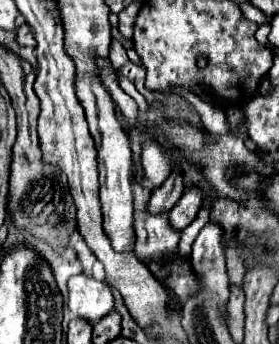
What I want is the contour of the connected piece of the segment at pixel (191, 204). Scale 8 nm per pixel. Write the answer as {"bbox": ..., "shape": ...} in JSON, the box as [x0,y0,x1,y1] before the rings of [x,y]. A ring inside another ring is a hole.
{"bbox":[169,186,203,230],"shape":[[[193,186],[193,188],[187,188],[181,196],[181,200],[177,202],[177,206],[173,206],[173,210],[169,212],[171,216],[171,226],[177,228],[177,230],[183,230],[199,212],[201,208],[201,202],[203,202],[203,192],[201,188]]]}

